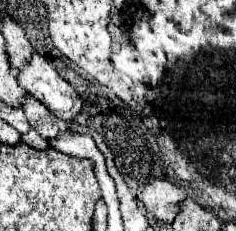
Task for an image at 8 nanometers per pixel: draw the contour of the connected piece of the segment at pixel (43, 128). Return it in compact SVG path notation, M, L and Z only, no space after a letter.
M24 96L22 100L22 110L30 122L30 126L42 136L42 138L54 138L60 132L68 130L66 122L56 118L54 114L50 114L46 108L40 106L40 102L36 102L32 96Z

